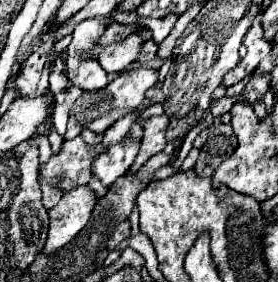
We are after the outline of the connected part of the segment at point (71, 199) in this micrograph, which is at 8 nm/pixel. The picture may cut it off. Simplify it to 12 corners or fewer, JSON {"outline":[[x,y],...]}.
{"outline":[[67,191],[49,211],[43,253],[55,253],[85,229],[97,195]]}

